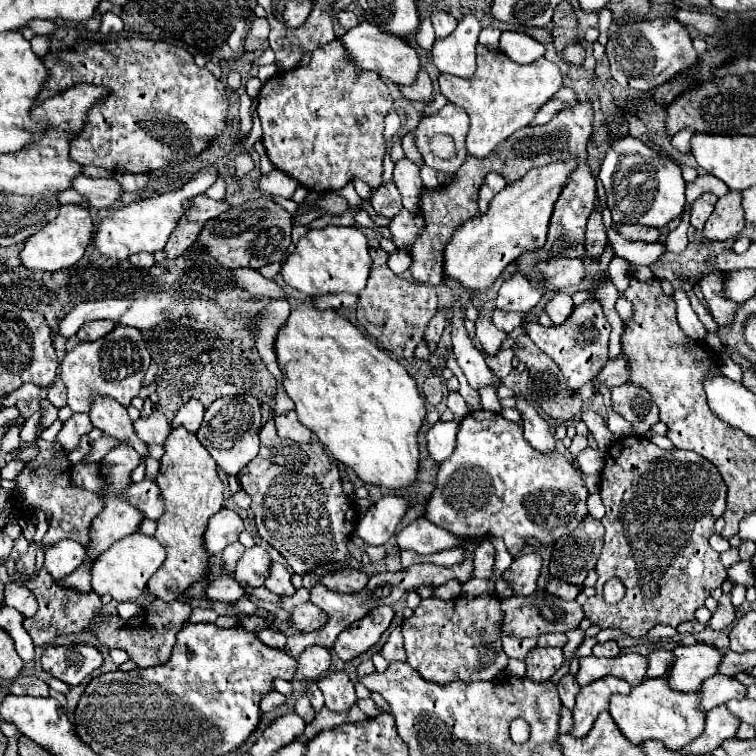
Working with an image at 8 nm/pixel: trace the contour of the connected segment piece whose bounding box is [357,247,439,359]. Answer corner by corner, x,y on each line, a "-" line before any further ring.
369,247
371,259
373,259
373,269
367,279
365,289
359,293
357,301
357,321
365,327
365,331
375,337
385,351
409,359
413,357
413,351
419,341
423,341
425,327
431,321
431,317
437,313
437,295
431,285
421,285
413,283
407,279
397,277
389,267
387,259
389,253
383,251
381,247

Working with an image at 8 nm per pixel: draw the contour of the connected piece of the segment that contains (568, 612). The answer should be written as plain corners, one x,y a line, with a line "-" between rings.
537,589
533,595
515,595
511,599
503,599
501,607
505,611
503,619
503,635
513,637
539,637
543,633
567,633
569,629
577,629
583,621
583,607
577,601
563,601
557,595
547,593
545,589

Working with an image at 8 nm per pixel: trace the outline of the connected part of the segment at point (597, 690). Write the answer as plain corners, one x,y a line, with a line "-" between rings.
601,677
585,687
581,687
579,695
577,695
577,705
573,709
573,721
575,721
575,727
573,727
573,735
575,737
585,737
597,715
601,711
607,711
609,709
609,697
613,693
631,693
631,685
619,677

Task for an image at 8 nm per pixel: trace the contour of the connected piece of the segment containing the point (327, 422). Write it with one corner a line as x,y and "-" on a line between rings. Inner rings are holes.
295,307
275,341
283,369
283,387
295,403
299,421
309,427
327,451
353,467
365,485
403,489
415,483
419,469
417,433
425,405
405,367
371,343
335,311

